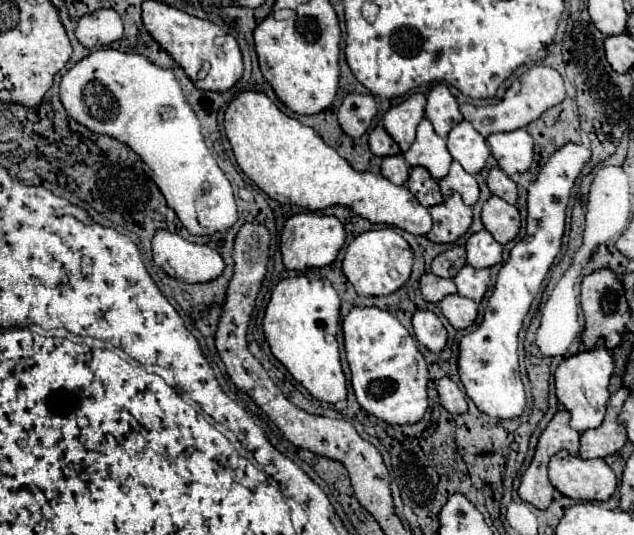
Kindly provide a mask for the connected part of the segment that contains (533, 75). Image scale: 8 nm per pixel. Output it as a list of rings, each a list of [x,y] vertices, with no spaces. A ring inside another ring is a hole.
[[[532,66],[518,78],[514,78],[512,86],[506,90],[500,102],[492,106],[472,106],[472,104],[462,104],[460,112],[464,120],[468,120],[482,136],[490,136],[494,132],[510,132],[516,128],[524,128],[532,120],[536,120],[544,110],[560,104],[566,96],[564,90],[564,80],[562,76],[548,66]]]

